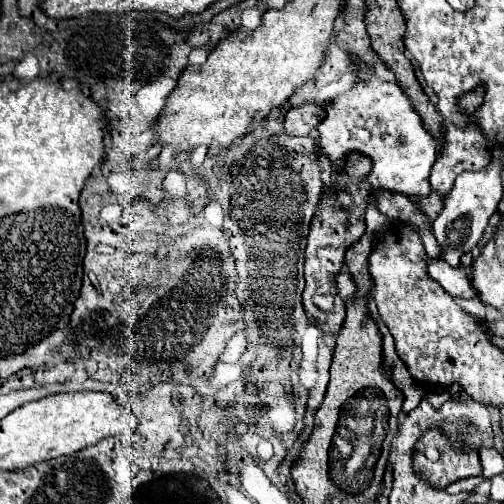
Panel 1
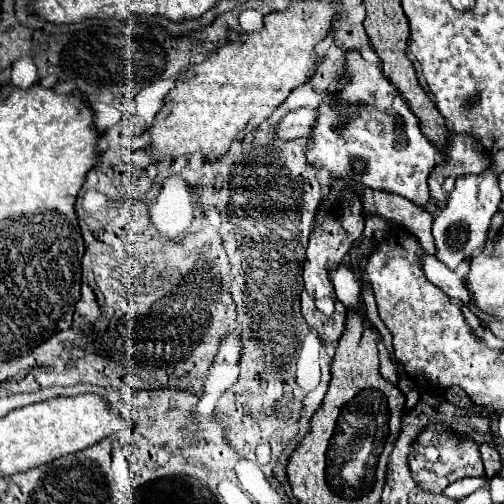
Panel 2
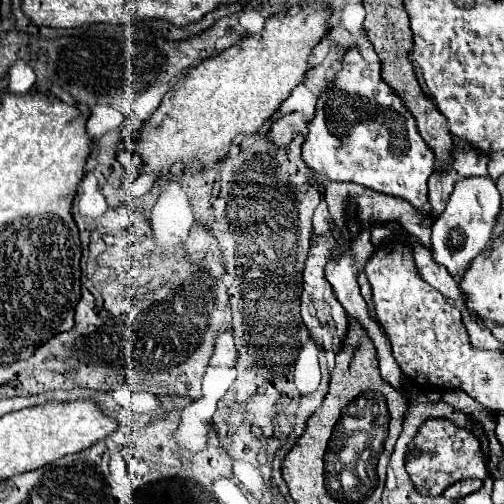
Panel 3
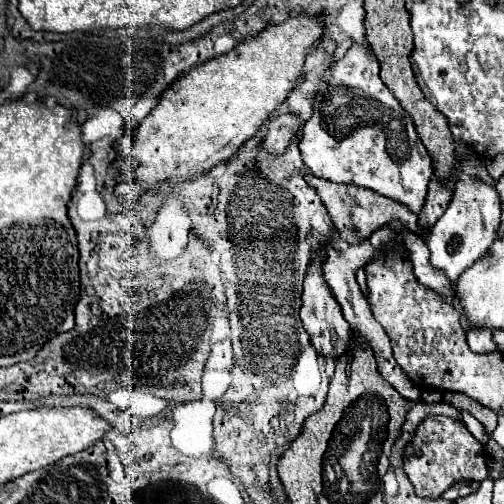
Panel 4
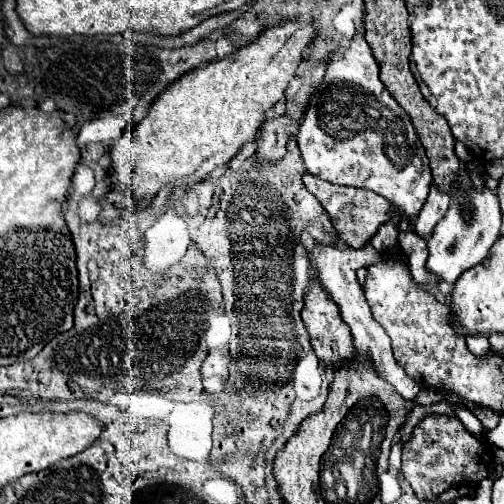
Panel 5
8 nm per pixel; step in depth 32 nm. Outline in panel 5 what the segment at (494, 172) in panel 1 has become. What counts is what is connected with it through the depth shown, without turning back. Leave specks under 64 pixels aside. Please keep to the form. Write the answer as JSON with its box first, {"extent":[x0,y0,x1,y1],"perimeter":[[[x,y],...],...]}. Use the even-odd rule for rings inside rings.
{"extent":[426,184,500,284],"perimeter":[[[470,184],[462,186],[458,196],[454,198],[454,202],[450,204],[446,216],[440,220],[440,224],[436,224],[432,236],[426,240],[428,242],[428,262],[426,262],[426,270],[430,274],[434,274],[438,280],[444,280],[446,284],[454,284],[462,272],[466,272],[468,268],[474,268],[478,264],[482,264],[488,256],[488,250],[492,248],[492,244],[496,242],[496,238],[500,236],[500,204],[496,194],[486,188],[482,192],[476,192]],[[464,200],[470,200],[470,204],[474,206],[472,210],[472,222],[464,222],[462,212],[460,212],[460,204]]]}

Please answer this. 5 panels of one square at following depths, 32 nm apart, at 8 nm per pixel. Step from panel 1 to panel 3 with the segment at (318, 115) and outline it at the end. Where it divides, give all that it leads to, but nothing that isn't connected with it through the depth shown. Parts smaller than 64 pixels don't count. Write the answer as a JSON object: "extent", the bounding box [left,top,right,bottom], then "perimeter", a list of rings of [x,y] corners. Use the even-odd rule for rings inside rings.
{"extent":[268,112,310,148],"perimeter":[[[292,112],[286,116],[280,116],[272,122],[268,130],[268,142],[274,148],[284,148],[284,144],[290,144],[290,140],[298,134],[304,136],[304,128],[310,118],[304,118],[302,112]]]}

